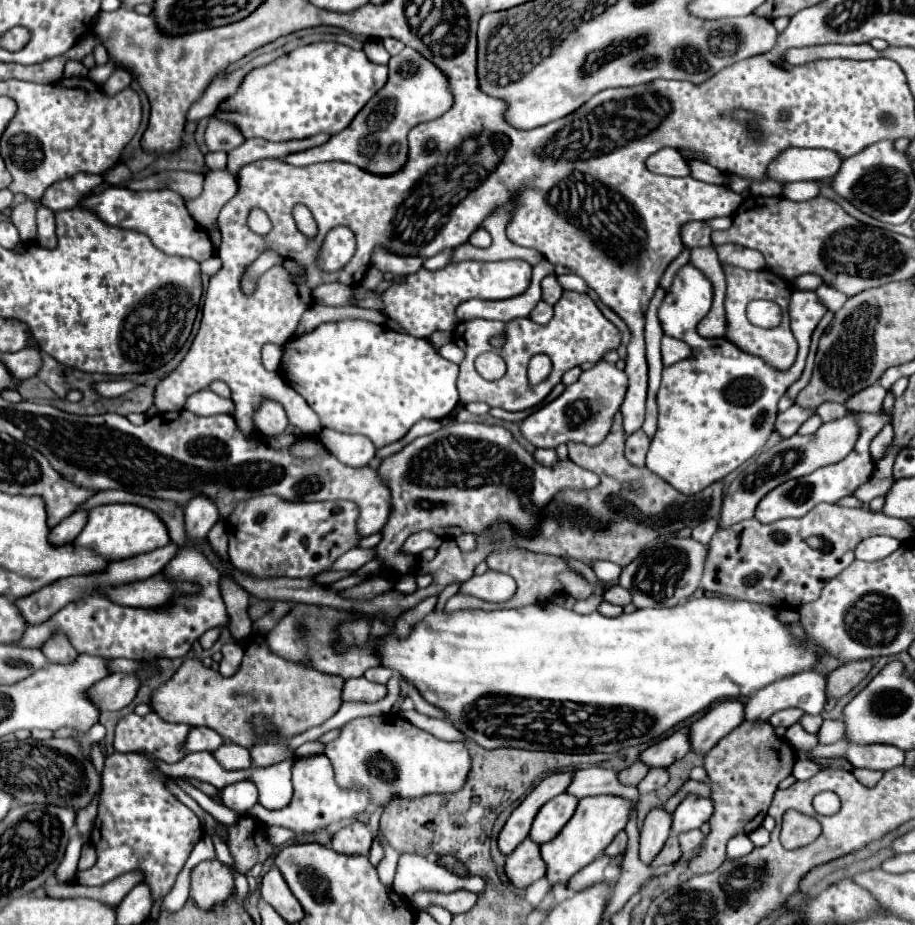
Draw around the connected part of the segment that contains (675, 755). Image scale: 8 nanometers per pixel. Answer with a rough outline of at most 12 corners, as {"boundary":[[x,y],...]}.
{"boundary":[[687,727],[661,739],[641,761],[649,767],[669,767],[691,749]]}

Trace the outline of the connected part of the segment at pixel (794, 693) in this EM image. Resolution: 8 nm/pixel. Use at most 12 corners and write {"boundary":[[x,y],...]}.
{"boundary":[[795,673],[759,689],[745,703],[747,721],[799,707],[823,713],[825,675]]}

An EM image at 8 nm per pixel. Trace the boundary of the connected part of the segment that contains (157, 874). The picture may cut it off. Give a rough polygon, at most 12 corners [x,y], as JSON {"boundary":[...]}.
{"boundary":[[139,753],[105,761],[91,833],[97,887],[141,869],[165,897],[199,817]]}

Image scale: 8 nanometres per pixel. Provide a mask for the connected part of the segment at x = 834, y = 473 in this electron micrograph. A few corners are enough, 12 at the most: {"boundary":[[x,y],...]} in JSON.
{"boundary":[[855,413],[859,437],[839,463],[775,487],[757,521],[803,517],[871,479],[869,443],[887,413]]}

